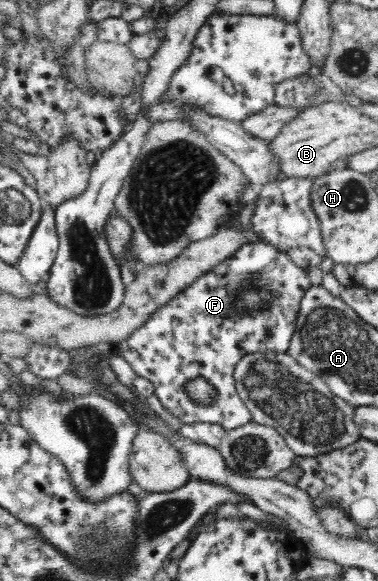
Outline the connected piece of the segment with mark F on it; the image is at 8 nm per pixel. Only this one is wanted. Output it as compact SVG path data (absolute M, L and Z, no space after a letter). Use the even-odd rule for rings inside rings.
M259 241L256 243L250 242L249 244L242 246L241 249L236 251L236 253L234 253L231 257L224 260L223 263L216 265L216 267L213 267L210 271L204 272L202 275L198 276L196 281L193 281L188 287L185 287L181 292L178 292L174 297L172 297L166 305L163 305L161 308L158 308L155 313L152 313L150 318L142 325L142 327L140 327L137 331L134 331L134 333L129 335L124 341L119 342L116 349L122 356L124 356L124 360L132 366L136 375L144 377L154 384L154 393L156 397L160 399L162 405L169 413L180 419L180 426L182 424L193 423L197 423L199 425L214 423L222 426L222 428L226 430L234 429L235 427L243 426L253 420L250 410L245 406L245 403L237 394L237 389L235 388L233 371L235 370L236 364L240 361L240 359L242 359L242 356L246 354L263 351L287 351L290 345L290 340L292 339L293 333L296 329L298 310L302 296L306 293L307 289L310 289L310 286L307 269L298 267L298 264L292 262L288 255L269 244ZM200 376L206 378L206 381L210 382L210 384L214 385L216 390L218 390L218 397L216 397L216 401L214 401L214 403L210 403L210 405L203 405L203 403L196 403L195 401L192 401L185 392L185 383L188 380Z

